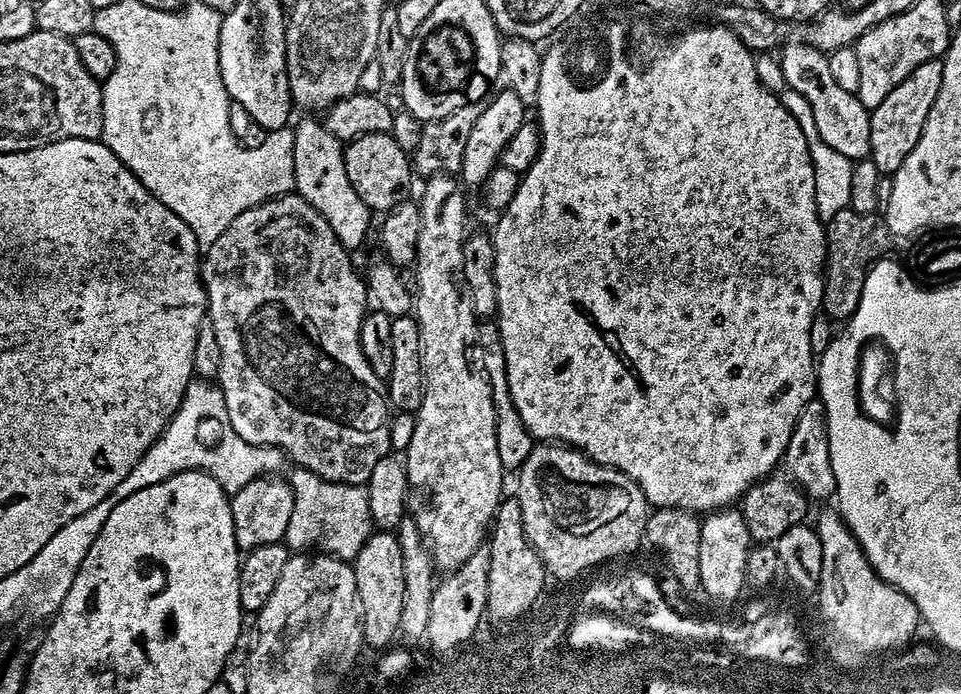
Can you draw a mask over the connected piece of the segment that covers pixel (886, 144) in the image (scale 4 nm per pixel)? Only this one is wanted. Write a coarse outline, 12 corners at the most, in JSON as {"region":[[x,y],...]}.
{"region":[[922,62],[870,112],[870,158],[891,174],[918,146],[942,90]]}

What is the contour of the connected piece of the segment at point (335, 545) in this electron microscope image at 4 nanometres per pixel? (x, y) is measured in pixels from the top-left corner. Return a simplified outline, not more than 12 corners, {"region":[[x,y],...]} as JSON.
{"region":[[293,467],[292,550],[355,561],[374,531],[366,488]]}

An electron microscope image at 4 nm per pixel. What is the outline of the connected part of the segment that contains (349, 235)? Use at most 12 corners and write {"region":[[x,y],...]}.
{"region":[[293,129],[295,191],[354,252],[372,212],[350,186],[343,141]]}

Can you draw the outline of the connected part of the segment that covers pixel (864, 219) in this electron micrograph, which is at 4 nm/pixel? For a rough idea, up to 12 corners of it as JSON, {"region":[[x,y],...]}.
{"region":[[850,207],[827,221],[823,315],[846,322],[888,227]]}

